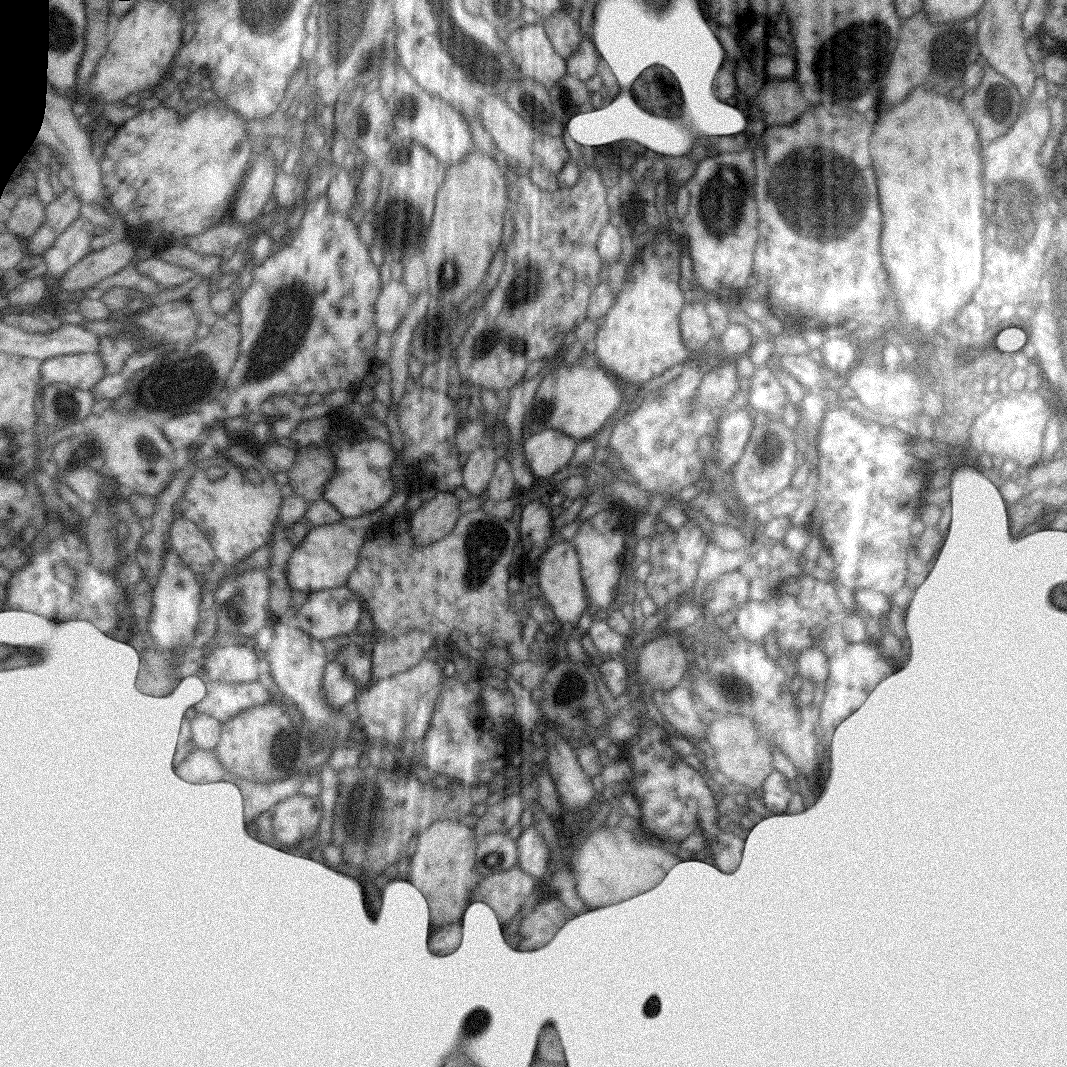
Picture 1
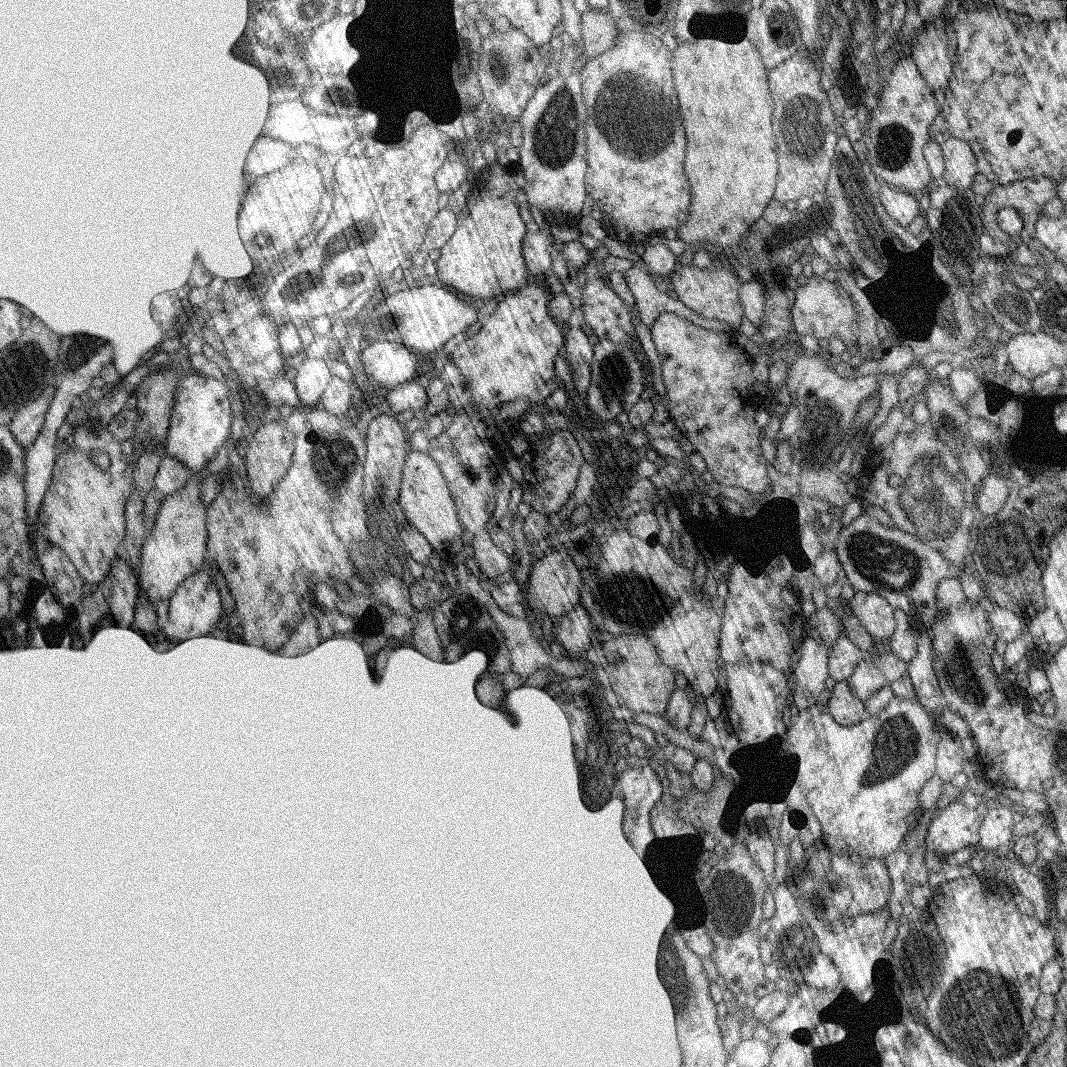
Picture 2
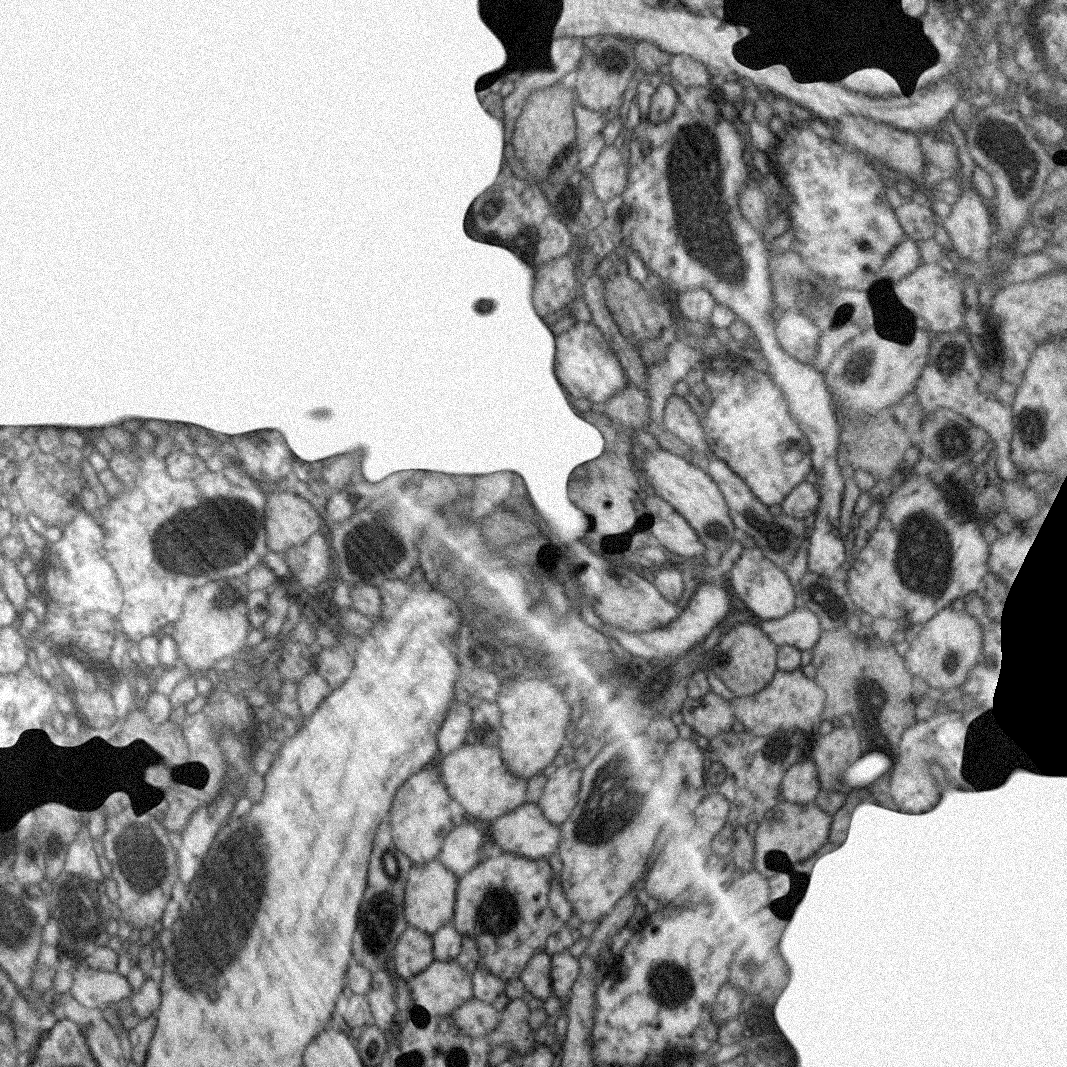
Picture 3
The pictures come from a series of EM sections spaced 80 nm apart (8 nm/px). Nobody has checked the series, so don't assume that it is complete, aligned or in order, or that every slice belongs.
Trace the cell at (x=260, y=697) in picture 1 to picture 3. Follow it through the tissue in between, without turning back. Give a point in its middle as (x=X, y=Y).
(x=798, y=628)

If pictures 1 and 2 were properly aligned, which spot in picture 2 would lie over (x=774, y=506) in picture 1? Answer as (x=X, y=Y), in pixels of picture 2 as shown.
(x=635, y=414)

